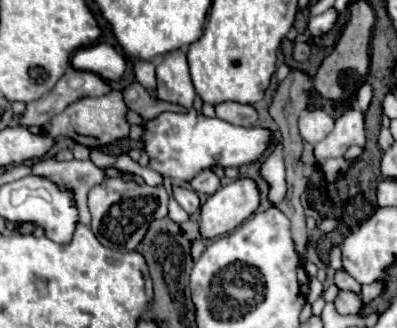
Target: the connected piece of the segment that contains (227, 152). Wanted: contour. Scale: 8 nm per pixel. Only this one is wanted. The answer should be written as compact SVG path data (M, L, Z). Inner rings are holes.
M190 110L188 114L164 112L144 124L142 140L144 150L150 156L148 166L162 176L170 176L172 180L178 178L180 184L186 184L186 180L190 180L190 176L194 176L194 172L200 172L202 168L210 168L214 164L220 164L224 168L238 168L262 158L262 152L270 146L270 130L232 126L224 120L196 114L196 110Z

